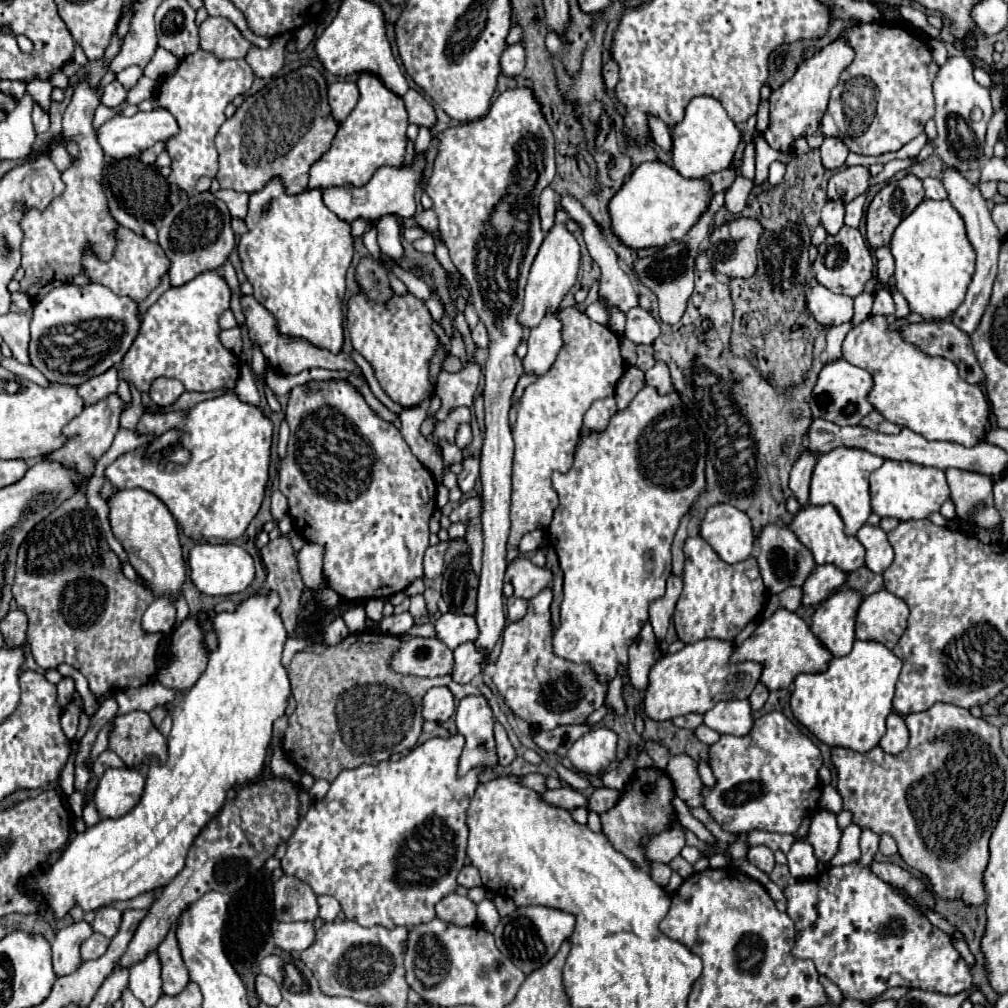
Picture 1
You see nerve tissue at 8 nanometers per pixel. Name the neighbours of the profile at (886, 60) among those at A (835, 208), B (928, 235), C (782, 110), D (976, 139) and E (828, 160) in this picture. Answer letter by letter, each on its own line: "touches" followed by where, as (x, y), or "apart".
A: apart
B: apart
C: touches (839, 78)
D: touches (933, 92)
E: touches (840, 140)

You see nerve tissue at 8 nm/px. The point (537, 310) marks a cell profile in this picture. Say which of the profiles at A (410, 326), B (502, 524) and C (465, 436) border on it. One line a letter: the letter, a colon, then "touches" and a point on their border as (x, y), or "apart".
A: apart
B: touches (526, 283)
C: apart

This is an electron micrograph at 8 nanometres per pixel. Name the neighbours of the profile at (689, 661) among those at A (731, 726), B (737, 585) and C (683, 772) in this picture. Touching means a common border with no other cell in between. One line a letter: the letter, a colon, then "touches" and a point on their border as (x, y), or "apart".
A: touches (725, 700)
B: touches (709, 637)
C: apart

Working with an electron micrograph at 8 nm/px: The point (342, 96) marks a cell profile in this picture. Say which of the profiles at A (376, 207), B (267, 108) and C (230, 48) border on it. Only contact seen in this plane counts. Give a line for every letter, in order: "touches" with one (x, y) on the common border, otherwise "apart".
A: apart
B: touches (330, 107)
C: apart

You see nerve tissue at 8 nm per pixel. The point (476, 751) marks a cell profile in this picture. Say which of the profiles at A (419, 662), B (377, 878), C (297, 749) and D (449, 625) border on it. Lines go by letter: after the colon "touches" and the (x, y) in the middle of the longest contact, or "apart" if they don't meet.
A: apart
B: touches (460, 757)
C: touches (468, 696)
D: apart

